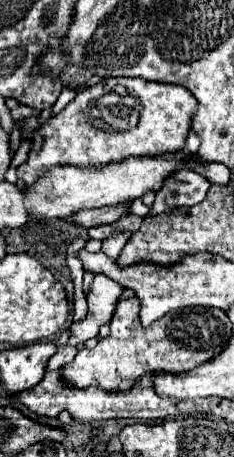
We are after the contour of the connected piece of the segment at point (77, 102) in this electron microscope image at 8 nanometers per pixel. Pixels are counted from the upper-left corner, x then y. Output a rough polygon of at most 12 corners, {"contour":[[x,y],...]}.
{"contour":[[101,79],[31,141],[17,177],[185,147],[197,99]]}

